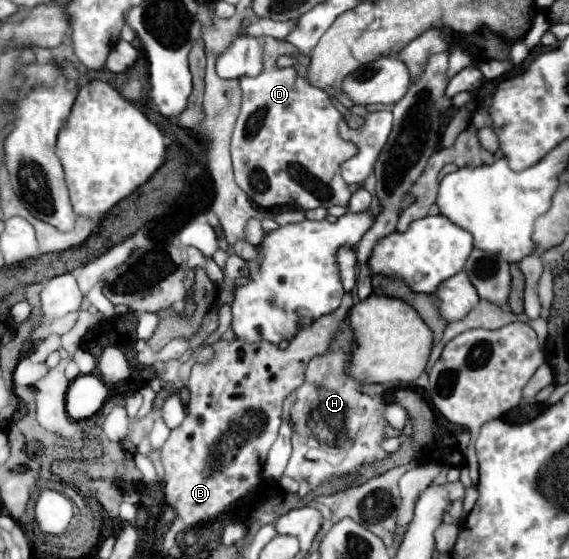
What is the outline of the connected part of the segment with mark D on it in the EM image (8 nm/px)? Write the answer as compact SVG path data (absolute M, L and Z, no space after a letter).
M267 37L263 39L263 47L265 47L263 71L257 77L241 77L243 103L231 141L231 157L237 185L251 197L251 201L269 209L287 203L295 203L305 211L315 207L327 209L331 205L347 207L351 199L351 187L345 185L341 177L341 163L355 155L357 147L355 143L347 143L345 139L339 137L339 123L343 115L337 111L331 97L323 89L309 85L293 69L281 69L276 66L276 60L280 55L297 52L295 46Z

